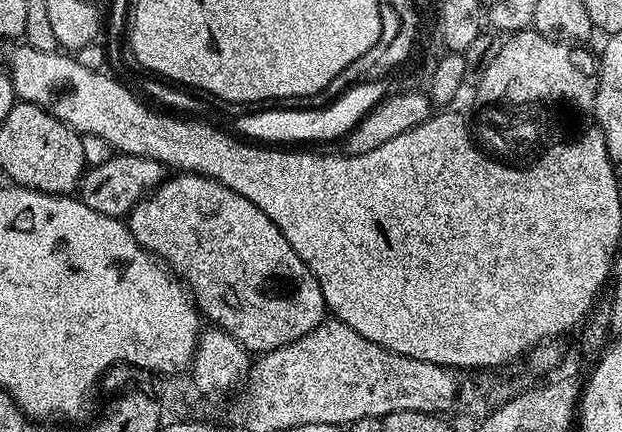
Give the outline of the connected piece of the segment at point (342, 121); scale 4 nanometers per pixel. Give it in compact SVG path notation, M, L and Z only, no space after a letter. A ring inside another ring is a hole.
M346 91L334 103L320 110L284 110L283 108L269 107L260 112L244 112L236 122L235 131L245 139L266 144L285 144L284 142L308 142L316 140L324 142L345 137L352 132L355 125L365 117L362 113L362 104L350 104L350 94Z

